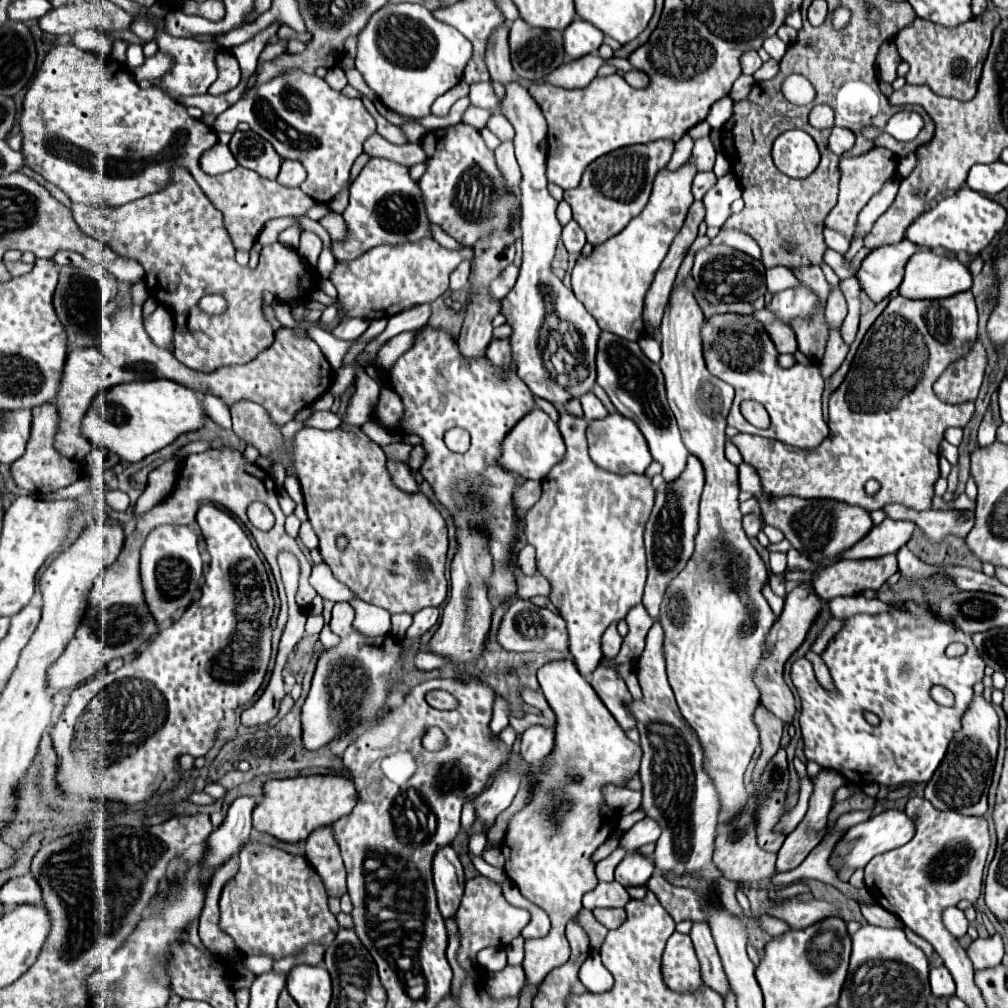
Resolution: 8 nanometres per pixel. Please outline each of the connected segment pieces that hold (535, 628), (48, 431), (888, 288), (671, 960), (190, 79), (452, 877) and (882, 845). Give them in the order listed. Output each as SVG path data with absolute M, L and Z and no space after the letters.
M514 597L510 601L510 607L506 615L502 617L500 629L498 629L498 643L506 651L568 651L568 633L566 633L566 621L552 613L550 609L532 605L530 601L524 601L520 597Z
M50 403L40 405L38 409L32 411L32 431L30 431L30 439L26 445L26 453L18 461L14 461L10 467L12 479L20 489L26 489L30 493L50 493L60 487L68 487L82 477L80 463L62 457L54 449L52 443L54 443L56 429L58 429L58 413L56 413L54 405L50 405Z
M908 239L874 249L860 265L856 279L862 285L862 291L874 301L880 303L892 291L898 289L904 275L904 265L910 255L916 253L916 245Z
M678 931L670 935L662 957L662 975L666 985L674 991L694 991L702 985L700 965L688 935Z
M158 19L156 21L156 43L158 49L166 55L172 57L172 67L160 77L162 79L162 91L176 99L180 97L180 87L186 87L186 95L202 95L208 91L208 87L212 85L212 81L216 79L216 53L218 53L218 45L216 43L202 43L196 39L178 39L178 37L170 37L168 33L164 33L164 21Z
M444 847L434 855L434 887L438 895L438 907L444 919L452 917L462 899L462 885L458 881L456 869L458 853L452 847Z
M890 809L890 811L884 811L880 815L874 815L870 817L868 821L864 823L858 823L854 827L848 829L848 833L838 841L838 845L834 847L838 853L840 853L840 869L844 867L850 867L850 869L864 869L866 863L880 855L880 853L886 853L890 849L896 849L896 847L902 847L906 845L916 833L916 827L914 823L906 817L904 811L898 811L898 809Z

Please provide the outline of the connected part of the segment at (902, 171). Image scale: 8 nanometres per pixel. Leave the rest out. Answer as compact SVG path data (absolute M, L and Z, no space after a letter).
M916 151L900 158L897 165L897 173L900 177L906 178L916 167L918 160Z

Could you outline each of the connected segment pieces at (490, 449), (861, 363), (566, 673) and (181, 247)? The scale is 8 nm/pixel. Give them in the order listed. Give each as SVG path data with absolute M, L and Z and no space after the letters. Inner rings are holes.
M430 325L416 331L412 349L406 351L388 371L382 371L382 381L400 397L404 405L404 415L400 419L398 431L402 429L402 433L412 433L422 439L426 459L420 467L420 473L432 485L434 495L440 501L440 505L444 505L450 511L456 523L458 519L462 519L468 527L474 527L480 533L486 533L486 549L494 561L494 571L490 575L490 581L486 581L486 587L490 593L492 609L498 609L502 603L508 603L518 591L516 555L522 545L522 527L520 527L520 519L516 517L516 507L514 507L516 481L512 473L502 469L498 463L500 443L504 441L506 433L526 413L534 409L534 395L530 393L526 383L516 375L514 361L510 363L510 369L502 373L502 369L496 369L494 365L490 365L490 361L486 361L486 355L462 357L462 353L458 353L456 337L450 335L446 329L438 329ZM452 427L462 427L470 433L472 443L466 453L454 453L444 445L444 433Z
M964 291L946 299L932 299L932 301L910 301L896 295L890 299L888 307L876 319L876 323L868 329L846 379L830 395L828 401L830 433L822 441L822 447L804 451L782 445L780 441L776 443L764 437L742 435L742 433L734 435L730 441L740 449L744 463L756 469L764 493L770 495L772 499L786 495L828 497L852 505L862 505L868 511L882 509L890 503L900 503L916 511L926 511L932 507L934 483L940 477L938 447L940 441L944 439L944 431L952 425L964 427L974 413L974 403L962 403L962 405L942 403L934 395L932 385L952 361L960 359L970 351L972 341L976 339L976 325L978 325L978 313L972 291ZM868 479L876 479L880 483L880 491L876 495L868 495L864 491Z
M560 659L550 661L538 671L538 681L544 697L548 699L550 707L556 713L556 747L550 757L544 759L540 767L530 767L528 775L538 777L538 787L534 793L534 799L528 807L524 807L520 813L516 813L510 821L508 835L504 839L502 853L506 857L504 871L514 881L514 885L520 889L520 893L530 899L534 905L542 907L550 921L552 929L542 939L528 939L524 943L524 961L522 967L526 971L526 983L538 987L544 977L558 965L564 965L570 957L570 947L564 935L566 923L576 917L576 913L582 909L582 897L594 885L598 885L598 879L594 875L594 863L590 861L592 853L612 835L616 829L616 815L614 809L610 809L604 803L602 787L608 783L624 785L624 779L630 777L638 767L642 759L642 749L634 741L630 741L624 733L624 729L618 725L618 721L612 717L612 713L602 705L600 697L596 697L592 685L578 673L578 667L572 659ZM580 775L582 781L576 783L574 777Z
M174 167L170 171L170 181L162 191L136 199L124 207L100 209L92 205L72 205L72 213L74 213L74 221L86 235L98 241L104 241L106 245L110 245L114 253L130 257L144 267L146 271L144 279L146 279L150 297L154 297L156 293L156 301L168 307L174 315L174 357L190 369L212 373L218 367L242 365L252 361L274 341L272 327L260 313L262 293L268 289L270 293L274 293L276 299L290 303L290 301L302 299L304 295L308 299L314 287L314 275L310 273L302 257L296 251L282 247L280 243L272 243L262 249L256 271L252 271L250 267L240 267L234 259L234 247L226 233L222 213L212 207L212 203L206 199L206 195L196 185L196 181L192 179L186 167ZM212 293L218 293L228 301L228 313L208 315L198 307L198 301L204 295L212 295Z

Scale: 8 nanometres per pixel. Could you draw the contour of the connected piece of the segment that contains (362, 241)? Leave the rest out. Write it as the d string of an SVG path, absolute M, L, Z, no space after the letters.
M370 159L366 163L350 187L350 203L342 217L348 227L348 237L332 245L336 261L352 261L382 243L404 243L430 237L430 221L424 211L418 183L410 179L408 167L386 159Z

